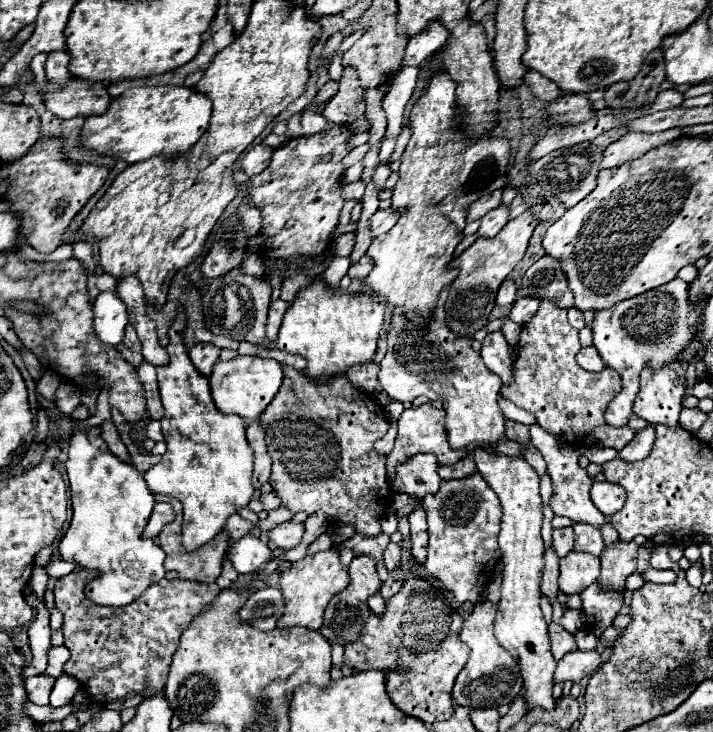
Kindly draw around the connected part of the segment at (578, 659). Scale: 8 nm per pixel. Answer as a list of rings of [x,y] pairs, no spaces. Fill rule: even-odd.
[[[572,652],[558,660],[556,672],[554,672],[554,684],[572,682],[578,684],[584,680],[584,676],[590,676],[602,662],[602,656],[598,652]]]

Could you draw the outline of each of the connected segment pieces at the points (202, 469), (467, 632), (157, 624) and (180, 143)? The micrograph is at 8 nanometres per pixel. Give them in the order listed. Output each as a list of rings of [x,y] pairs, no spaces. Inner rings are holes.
[[[180,312],[168,330],[170,344],[166,346],[170,364],[158,368],[160,398],[164,404],[162,432],[168,444],[162,460],[152,466],[144,480],[152,494],[172,496],[184,506],[182,546],[192,552],[208,544],[222,532],[226,520],[252,500],[252,450],[246,442],[244,422],[236,414],[224,414],[212,402],[208,378],[196,372],[188,358],[188,348],[182,342],[186,318]]]
[[[484,600],[484,602],[476,602],[470,616],[464,620],[460,640],[470,646],[470,658],[466,666],[460,670],[452,690],[452,698],[456,704],[468,706],[468,708],[490,708],[494,704],[496,706],[510,704],[522,688],[522,678],[516,672],[516,662],[494,638],[494,632],[492,632],[494,614],[496,614],[496,606]]]
[[[76,568],[56,582],[56,606],[64,616],[64,646],[72,654],[64,664],[64,672],[78,678],[96,704],[128,698],[128,694],[144,692],[150,696],[160,692],[166,684],[182,632],[192,624],[194,616],[214,602],[220,588],[216,584],[162,578],[132,604],[114,608],[98,606],[84,596],[84,582],[97,575],[94,570]]]
[[[142,86],[130,88],[114,98],[106,114],[86,118],[82,144],[100,154],[118,156],[136,164],[154,156],[176,158],[190,150],[202,138],[212,116],[212,104],[206,94],[188,86]]]

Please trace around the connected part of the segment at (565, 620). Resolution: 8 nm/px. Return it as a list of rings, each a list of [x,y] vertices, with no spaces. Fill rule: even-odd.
[[[564,610],[564,616],[562,616],[560,624],[562,624],[570,634],[576,634],[578,630],[582,630],[582,628],[586,626],[586,622],[584,622],[584,612],[582,612],[582,610]]]

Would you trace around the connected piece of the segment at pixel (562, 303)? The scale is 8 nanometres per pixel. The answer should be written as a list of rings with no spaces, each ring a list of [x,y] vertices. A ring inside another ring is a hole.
[[[550,256],[540,258],[526,270],[526,274],[522,276],[518,296],[554,300],[554,304],[558,304],[560,308],[566,308],[566,310],[574,306],[574,296],[568,288],[566,274],[562,272],[560,262]]]

